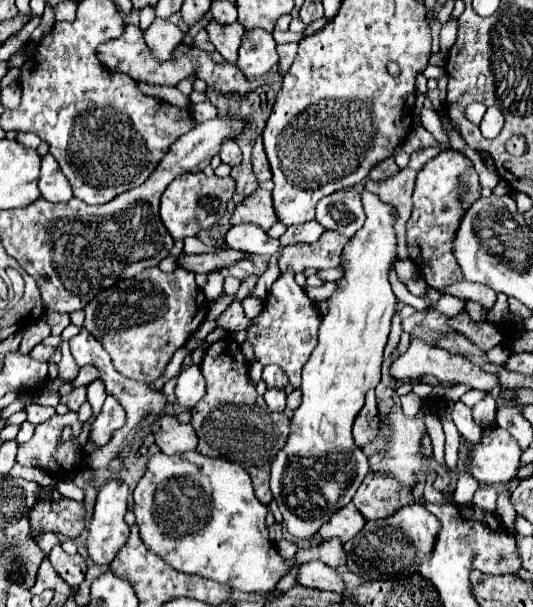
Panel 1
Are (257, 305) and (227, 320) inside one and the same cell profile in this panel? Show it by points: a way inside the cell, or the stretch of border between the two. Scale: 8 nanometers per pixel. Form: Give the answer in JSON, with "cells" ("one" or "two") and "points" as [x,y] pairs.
{"cells":"two","points":[[241,301],[245,317],[254,320]]}

